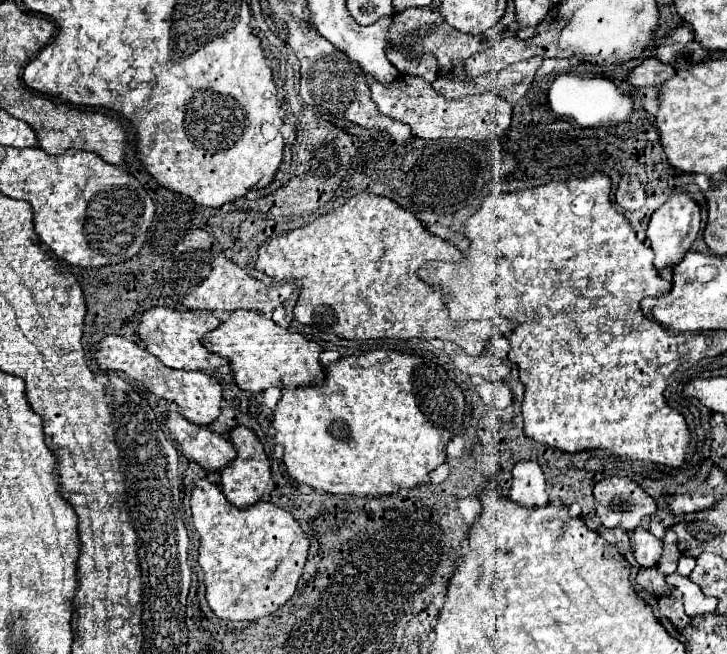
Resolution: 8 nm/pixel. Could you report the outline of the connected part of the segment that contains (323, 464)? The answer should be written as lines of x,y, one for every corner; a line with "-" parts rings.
370,350
362,356
348,356
328,366
326,382
324,386
304,386
304,388
282,388
282,398
276,404
274,410
274,428
276,428
276,442
284,446
284,466
300,484
306,484
314,490
326,490
330,494
354,494
354,496
384,496
384,494
396,494
400,488
414,488
418,484
430,482
430,472
436,470
440,464
446,462
446,444
456,436
460,428
460,418
464,414
464,394
462,388
446,374
446,370
434,362
426,362
422,356
396,352
396,350

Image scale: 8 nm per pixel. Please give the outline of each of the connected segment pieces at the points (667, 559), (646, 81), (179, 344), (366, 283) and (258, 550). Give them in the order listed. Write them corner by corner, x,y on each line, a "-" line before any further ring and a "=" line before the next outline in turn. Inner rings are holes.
668,528
662,542
664,542
664,552
662,552
662,558
658,562
658,570
664,574
672,574
672,572
676,572
676,564
680,558
680,550
676,546
676,534
=
646,58
640,66
636,66
628,78
632,86
660,86
668,78
676,76
676,68
660,62
658,58
=
150,308
140,322
138,334
140,340
144,342
144,348
154,354
156,358
162,360
162,364
170,366
170,368
178,368
178,370
204,370
204,372
214,372
220,366
226,366
228,360
220,358
212,352
208,352
202,346
202,336
214,328
218,328
220,320
212,314
212,312
200,312
200,310
186,310
186,312
178,312
172,308
=
364,192
364,194
352,196
352,198
350,198
344,206
340,206
336,212
326,214
326,216
322,216
320,220
316,220
316,222
312,222
312,224
300,226
300,228
296,228
296,230
292,230
292,232
284,232
284,234
280,234
280,236
276,236
276,238
264,242
264,244
260,246
260,250
258,250
256,268
262,270
264,274
268,274
270,278
274,278
276,282
282,282
282,280
298,280
298,282
302,282
302,292
300,292
300,298
298,298
298,302
296,302
294,316
296,316
298,322
308,324
308,326
314,326
314,328
318,328
318,330
322,330
322,332
332,332
332,334
336,334
336,336
340,336
340,338
346,338
346,340
370,340
370,338
376,340
376,338
384,338
384,336
390,336
390,334
392,334
392,338
404,338
404,340
410,340
410,338
426,338
426,340
428,340
428,338
440,338
440,340
452,340
452,342
456,342
456,344
458,344
466,354
470,354
470,356
480,356
482,350
484,350
484,346
486,346
486,342
488,342
494,334
498,334
498,324
496,324
496,330
482,330
482,322
474,322
474,320
470,320
470,322
454,322
454,320
450,320
448,308
446,308
444,298
442,298
442,288
440,288
440,286
420,284
420,280
418,280
418,276
416,276
418,268
422,268
422,266
424,266
426,262
430,262
430,260
464,260
464,258
466,258
464,252
460,252
454,244
450,244
450,242
446,242
446,240
434,236
432,232
428,232
428,230
424,228
424,224
422,224
414,214
410,214
410,212
404,210
404,208
400,208
394,200
388,200
388,198
382,198
382,196
372,196
372,194
366,194
366,192
=
206,478
198,480
192,490
192,520
194,528
200,536
200,558
198,564
204,570
204,584
206,584
206,600
214,614
224,620
258,620
276,612
284,602
288,602
296,590
296,584
302,576
302,568
308,556
308,536
302,532
300,524
292,518
290,512
270,504
270,502
256,502
248,508
232,506
220,486
208,482

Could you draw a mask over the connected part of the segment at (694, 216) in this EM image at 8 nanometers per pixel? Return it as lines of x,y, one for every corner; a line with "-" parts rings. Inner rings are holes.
678,192
678,194
672,194
650,218
650,224
648,224
648,240
650,240
650,246
654,250
654,266
656,268
670,268
670,266
676,266
684,254
690,250
692,242
696,240
698,236
698,230
700,230
700,204
688,194
688,192

